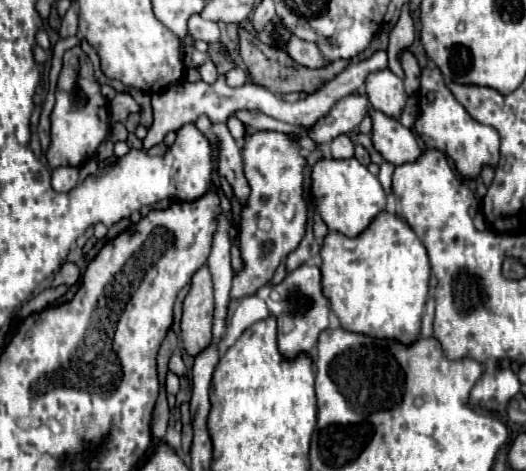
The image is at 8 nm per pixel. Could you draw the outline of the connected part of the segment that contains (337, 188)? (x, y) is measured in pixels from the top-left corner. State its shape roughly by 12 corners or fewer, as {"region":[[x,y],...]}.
{"region":[[355,157],[311,171],[331,231],[363,233],[387,209],[379,179]]}

